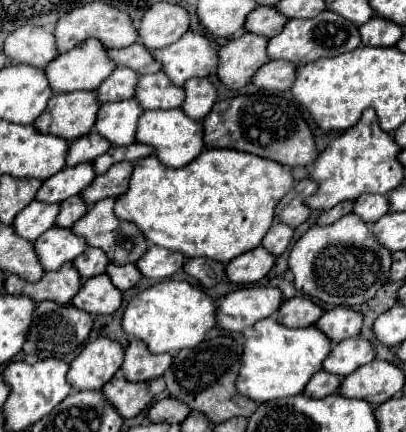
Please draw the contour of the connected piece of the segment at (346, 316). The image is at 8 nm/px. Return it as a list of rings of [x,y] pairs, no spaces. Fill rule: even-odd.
[[[336,306],[336,308],[324,312],[314,326],[320,328],[320,332],[324,332],[330,338],[330,342],[338,344],[344,338],[358,336],[358,332],[362,328],[362,314]]]

